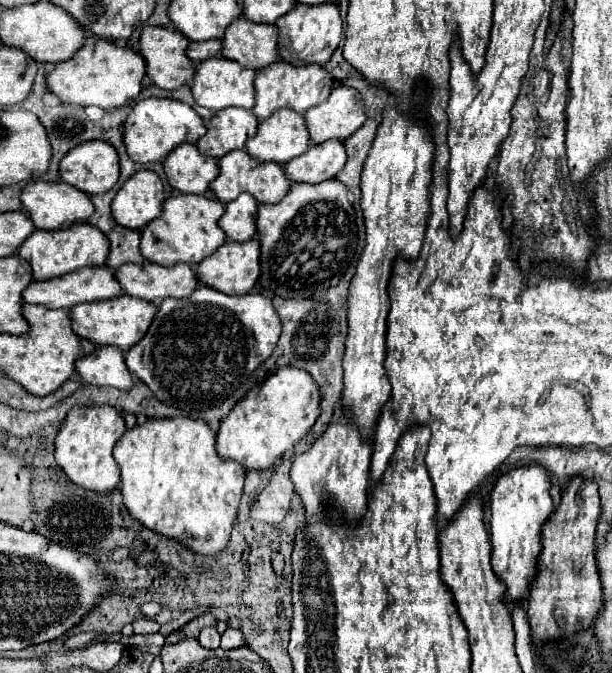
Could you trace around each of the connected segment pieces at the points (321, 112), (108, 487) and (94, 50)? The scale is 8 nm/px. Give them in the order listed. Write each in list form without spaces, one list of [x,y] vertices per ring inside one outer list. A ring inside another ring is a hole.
[[[335,86],[325,102],[305,112],[305,126],[313,144],[325,140],[345,140],[365,122],[365,110],[357,98],[357,90]]]
[[[109,404],[73,406],[55,438],[55,458],[63,472],[81,488],[111,492],[119,486],[119,468],[113,458],[113,446],[125,432],[121,412]]]
[[[93,38],[83,48],[79,48],[77,54],[73,54],[73,58],[55,64],[51,74],[47,74],[47,88],[61,102],[113,110],[139,96],[145,70],[145,60],[135,50],[117,46],[101,38]]]

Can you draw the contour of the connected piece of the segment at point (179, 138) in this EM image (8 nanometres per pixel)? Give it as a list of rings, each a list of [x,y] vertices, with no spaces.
[[[169,98],[139,100],[135,108],[129,112],[123,128],[125,128],[123,142],[127,154],[135,162],[161,162],[175,146],[183,142],[195,144],[205,134],[205,124],[199,118],[199,114],[195,114],[191,106],[187,106],[185,102],[169,100]]]

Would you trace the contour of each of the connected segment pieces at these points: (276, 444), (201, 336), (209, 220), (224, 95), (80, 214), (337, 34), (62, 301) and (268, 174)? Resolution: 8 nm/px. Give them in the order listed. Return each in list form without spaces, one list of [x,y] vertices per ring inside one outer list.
[[[295,366],[279,368],[261,386],[251,388],[221,420],[217,430],[217,454],[241,462],[247,470],[267,470],[273,466],[275,458],[293,450],[311,430],[317,416],[319,388],[311,374]]]
[[[199,284],[189,298],[165,298],[159,304],[159,312],[155,314],[149,332],[143,336],[143,340],[127,350],[125,362],[131,374],[141,378],[141,382],[145,382],[153,394],[161,398],[161,402],[169,402],[177,408],[183,408],[185,412],[191,412],[199,408],[211,408],[237,390],[241,382],[271,356],[279,336],[281,320],[271,300],[263,294],[229,296]]]
[[[179,194],[171,196],[163,202],[161,216],[149,222],[141,232],[141,254],[155,264],[173,266],[177,262],[185,262],[189,266],[197,266],[205,256],[213,254],[223,242],[225,232],[217,226],[217,220],[223,214],[223,204],[209,196],[193,196]]]
[[[213,56],[207,58],[205,62],[199,62],[195,66],[195,76],[193,76],[193,98],[199,106],[209,108],[211,112],[229,108],[229,106],[237,106],[237,108],[253,108],[255,102],[255,94],[253,94],[253,78],[255,78],[255,70],[241,66],[239,62],[233,60],[225,60],[221,56]]]
[[[33,180],[21,188],[19,196],[23,208],[29,212],[29,218],[33,220],[33,226],[39,230],[61,230],[79,222],[87,222],[87,218],[93,214],[93,204],[87,194],[81,190],[63,184],[63,182],[41,182]]]
[[[295,4],[285,16],[281,16],[277,22],[279,32],[279,56],[281,60],[303,66],[303,64],[327,64],[333,50],[339,46],[343,36],[343,22],[339,8],[335,4],[321,4],[321,6],[307,6],[307,4]]]
[[[93,268],[93,270],[75,270],[73,274],[65,274],[61,278],[51,278],[45,282],[33,280],[25,290],[23,290],[23,302],[27,304],[41,304],[45,308],[65,308],[69,310],[71,306],[79,302],[97,302],[105,298],[115,298],[121,296],[123,292],[119,290],[121,286],[115,282],[115,274],[111,268]]]
[[[231,150],[219,160],[219,176],[217,180],[213,180],[211,190],[221,202],[231,202],[241,192],[249,192],[261,204],[277,204],[289,192],[289,186],[291,182],[285,178],[283,168],[279,164],[275,162],[261,164],[255,158],[251,158],[245,150]]]

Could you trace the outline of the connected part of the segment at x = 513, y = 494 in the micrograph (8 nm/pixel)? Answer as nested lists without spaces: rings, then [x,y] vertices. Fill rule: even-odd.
[[[529,464],[501,474],[489,496],[489,524],[493,536],[493,568],[507,586],[507,604],[515,606],[525,596],[537,574],[537,554],[541,550],[541,526],[553,510],[549,494],[551,482],[543,466]]]

